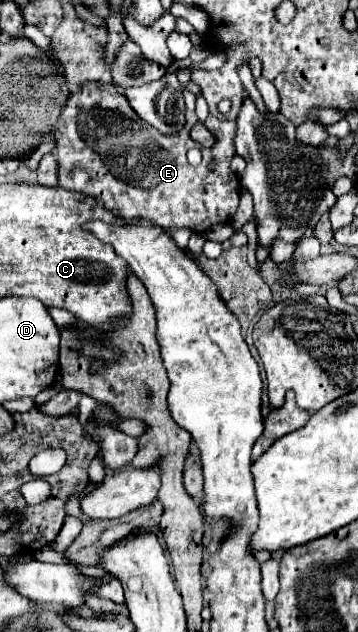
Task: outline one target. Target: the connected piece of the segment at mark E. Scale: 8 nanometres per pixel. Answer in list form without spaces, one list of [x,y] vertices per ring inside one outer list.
[[[86,83],[80,87],[80,93],[70,95],[68,103],[62,107],[62,115],[56,125],[56,159],[58,159],[58,181],[60,187],[86,193],[102,201],[108,209],[116,211],[124,219],[132,219],[134,215],[142,215],[160,227],[186,227],[194,233],[204,233],[212,225],[228,223],[240,201],[240,177],[232,173],[230,159],[234,157],[234,131],[236,121],[218,121],[214,117],[206,119],[206,127],[216,135],[214,149],[202,149],[202,163],[192,167],[186,159],[186,151],[198,147],[196,141],[190,139],[190,129],[196,123],[194,103],[196,97],[190,91],[184,91],[186,101],[186,123],[178,135],[160,135],[154,127],[142,121],[138,115],[126,115],[126,109],[132,109],[122,95],[122,91],[112,83]]]

